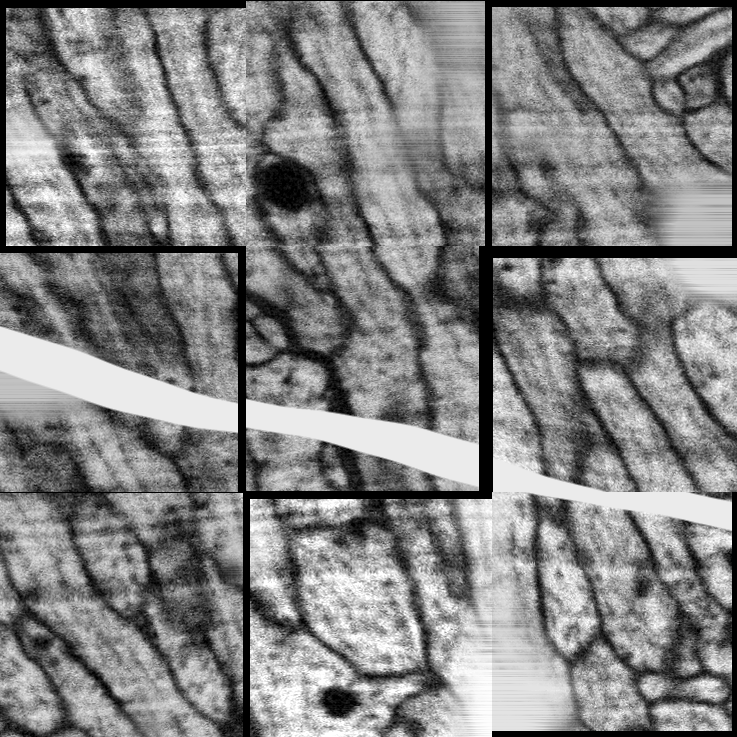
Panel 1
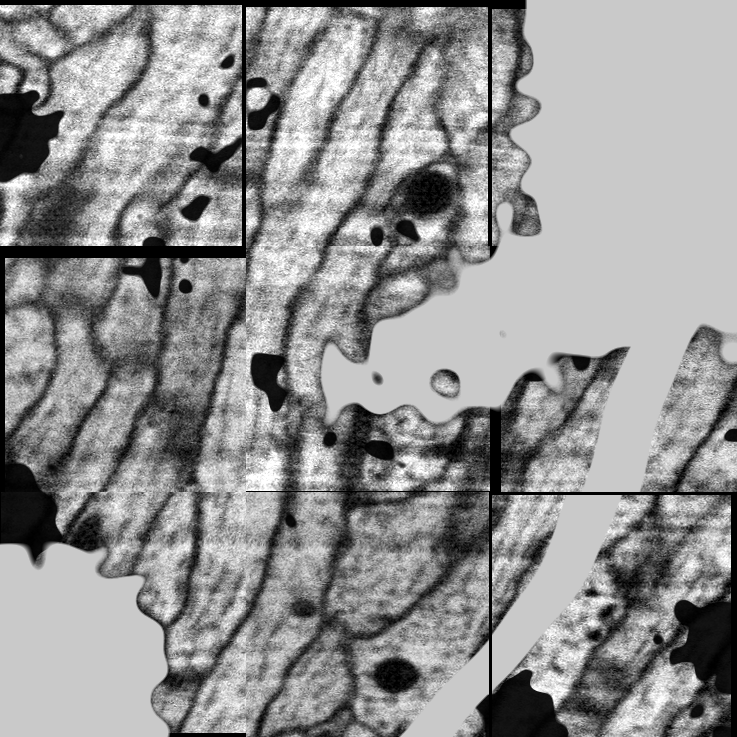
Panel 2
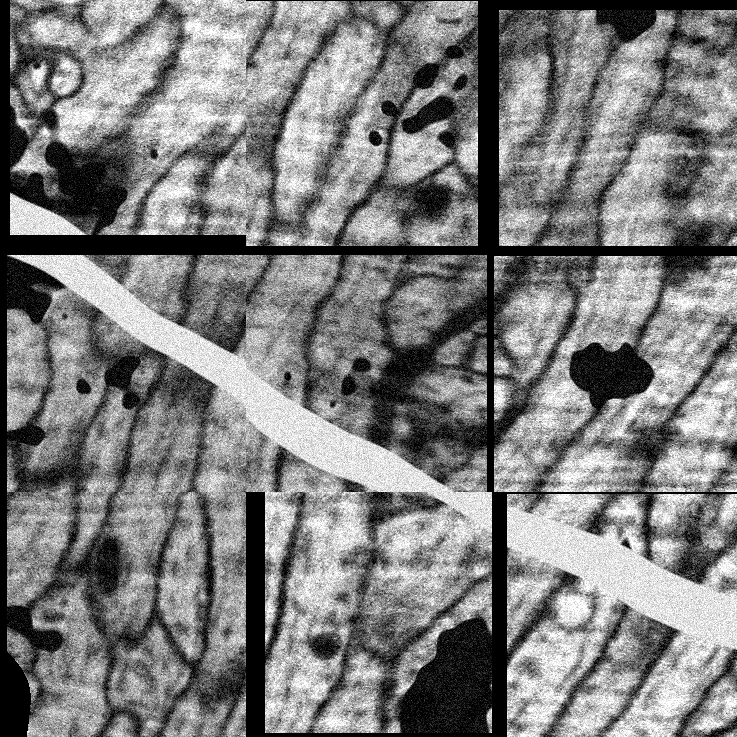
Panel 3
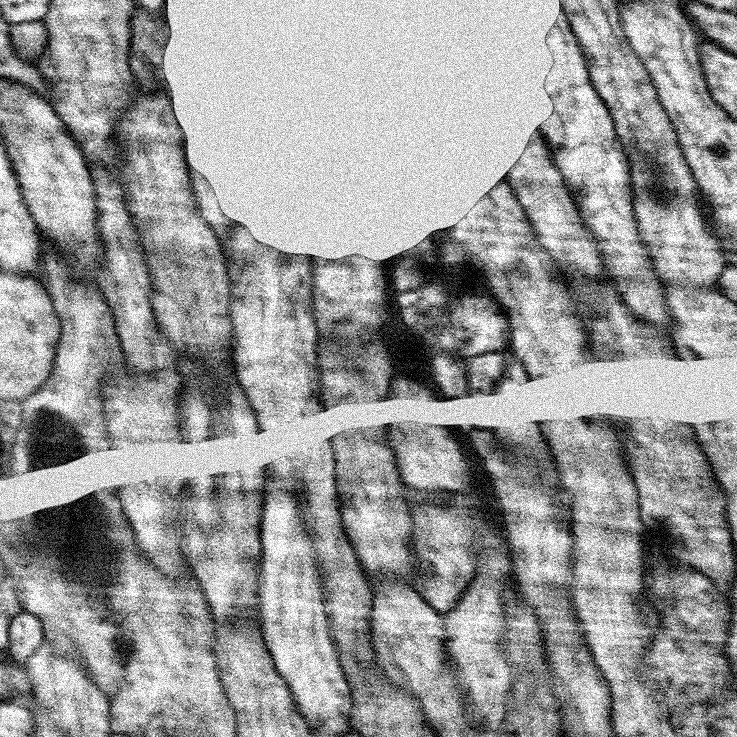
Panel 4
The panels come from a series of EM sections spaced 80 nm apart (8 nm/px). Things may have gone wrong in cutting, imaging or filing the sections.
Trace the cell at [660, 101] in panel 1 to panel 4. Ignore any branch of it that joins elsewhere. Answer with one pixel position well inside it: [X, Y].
[24, 632]

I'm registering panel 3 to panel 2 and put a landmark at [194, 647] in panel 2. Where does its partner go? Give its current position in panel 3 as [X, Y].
[214, 692]

